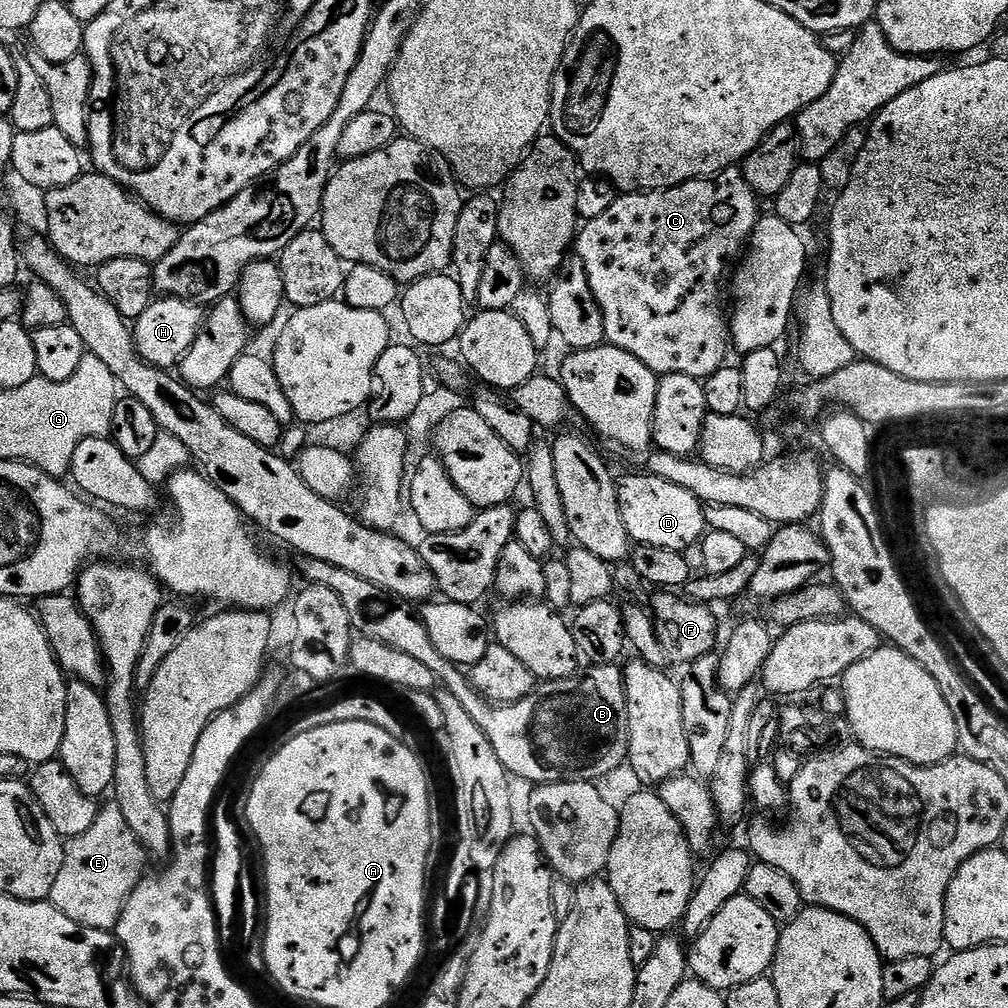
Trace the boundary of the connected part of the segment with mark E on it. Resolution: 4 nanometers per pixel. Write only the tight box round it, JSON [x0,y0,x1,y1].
[50,800,148,931]

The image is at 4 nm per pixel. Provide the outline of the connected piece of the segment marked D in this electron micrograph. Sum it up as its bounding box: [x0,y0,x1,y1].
[616,474,706,552]

